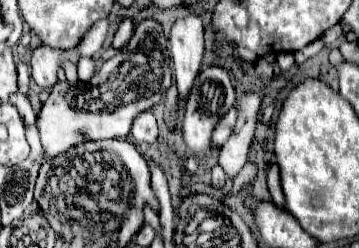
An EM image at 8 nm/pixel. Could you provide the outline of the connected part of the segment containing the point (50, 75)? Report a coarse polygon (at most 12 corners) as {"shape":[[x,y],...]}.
{"shape":[[46,44],[32,50],[32,80],[48,90],[58,78],[60,62],[76,66],[76,48],[54,50]]}

